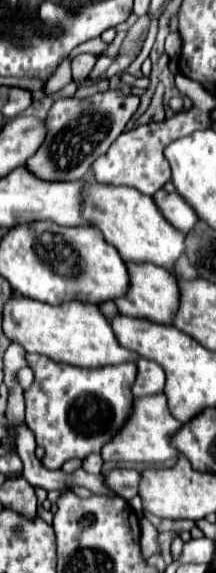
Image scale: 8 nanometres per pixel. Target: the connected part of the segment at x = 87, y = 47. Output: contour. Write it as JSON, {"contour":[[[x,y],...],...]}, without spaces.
{"contour":[[[100,37],[93,38],[77,46],[77,48],[75,48],[73,52],[71,52],[71,56],[69,56],[69,58],[75,58],[77,54],[82,54],[82,53],[100,55],[104,50],[107,50],[107,46],[109,46],[109,44],[103,42]]]}

